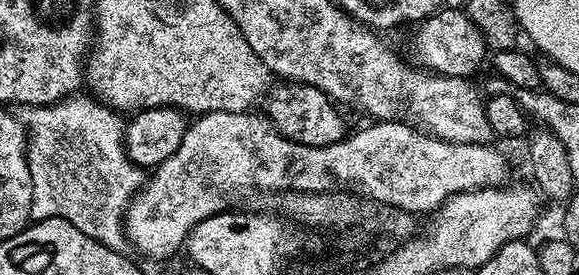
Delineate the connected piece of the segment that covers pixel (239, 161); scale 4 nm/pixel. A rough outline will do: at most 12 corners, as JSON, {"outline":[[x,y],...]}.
{"outline":[[212,111],[144,180],[125,237],[169,259],[236,191],[352,189],[431,213],[506,182],[496,146],[373,121],[312,147]]}

